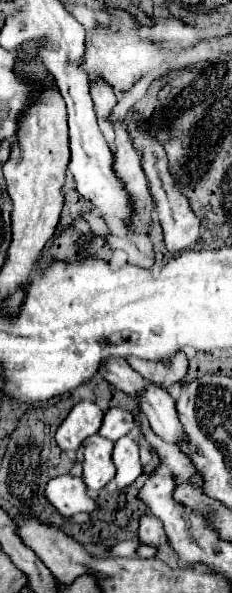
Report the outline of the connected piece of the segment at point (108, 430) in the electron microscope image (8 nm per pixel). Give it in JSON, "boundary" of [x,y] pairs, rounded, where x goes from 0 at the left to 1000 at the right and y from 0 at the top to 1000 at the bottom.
{"boundary":[[[478,686],[453,703],[444,703],[444,717],[427,723],[427,734],[470,740],[470,744],[513,744],[522,737],[539,737],[565,723],[582,720],[573,700],[547,690],[513,690],[513,686]]]}

